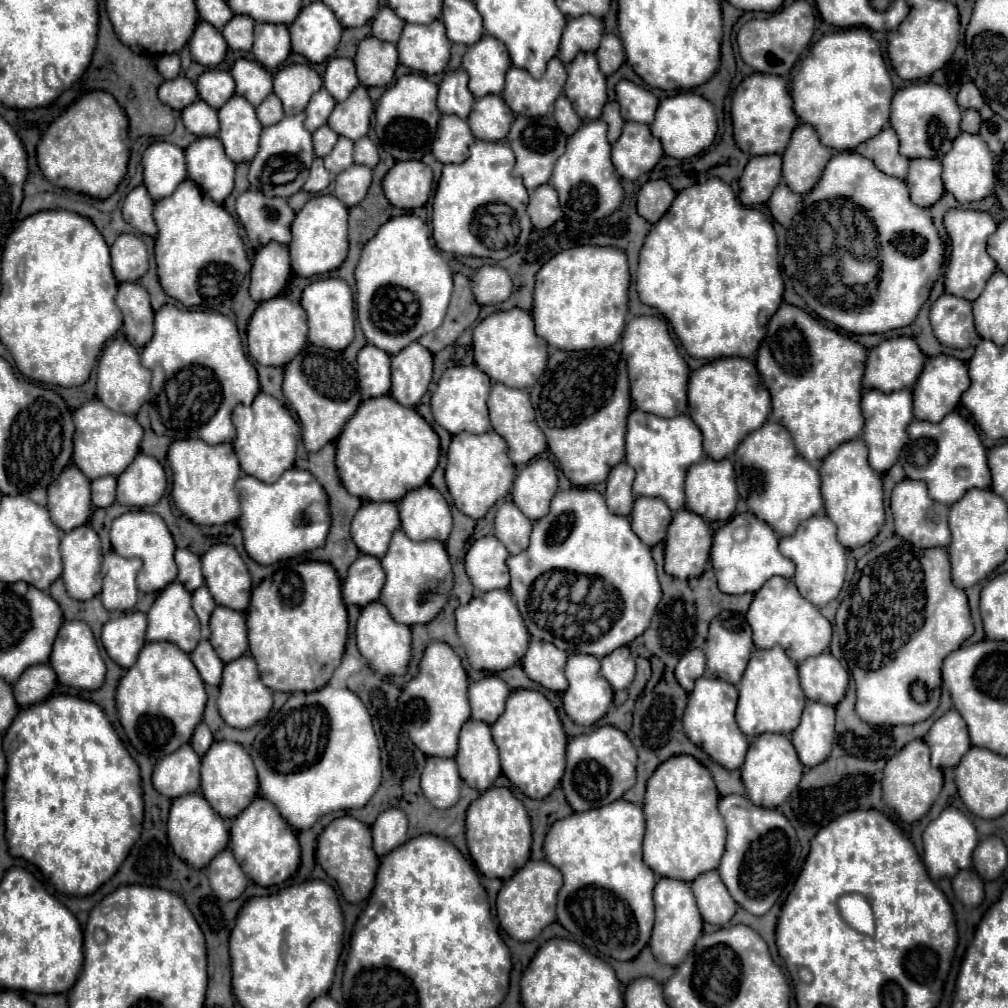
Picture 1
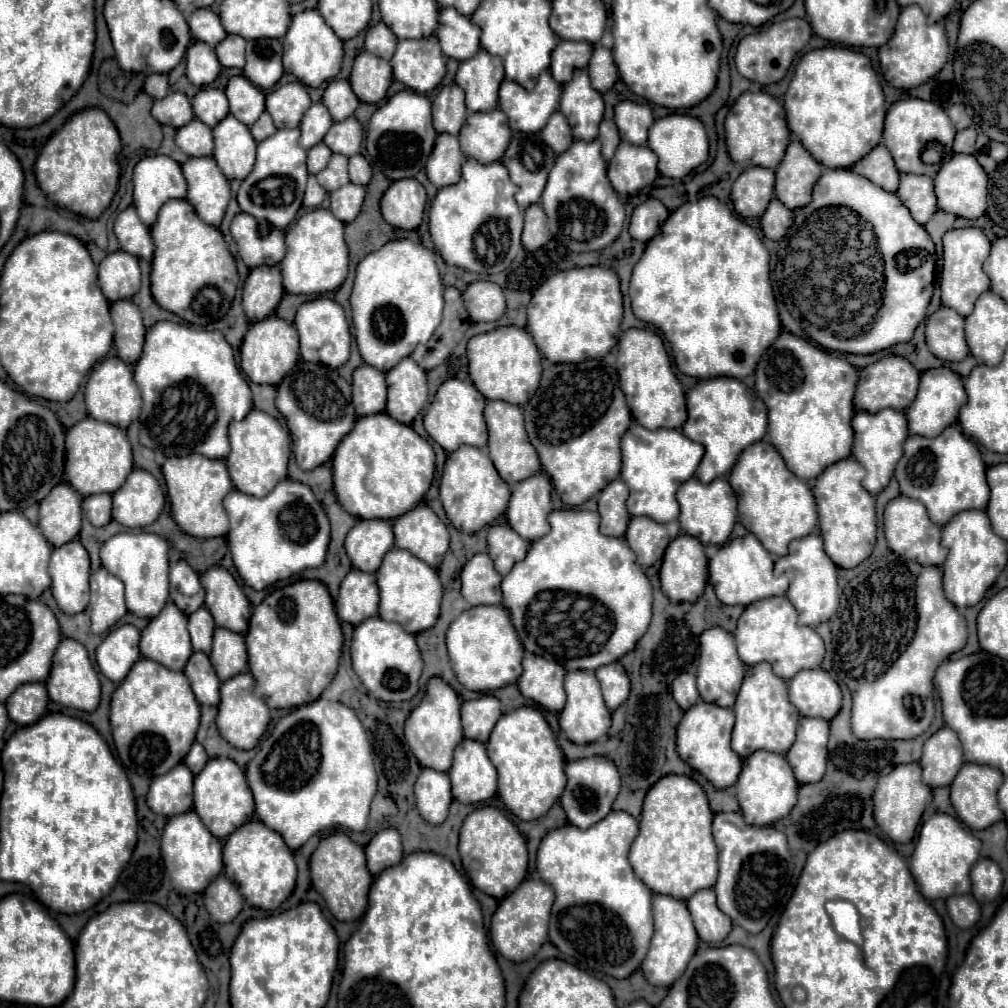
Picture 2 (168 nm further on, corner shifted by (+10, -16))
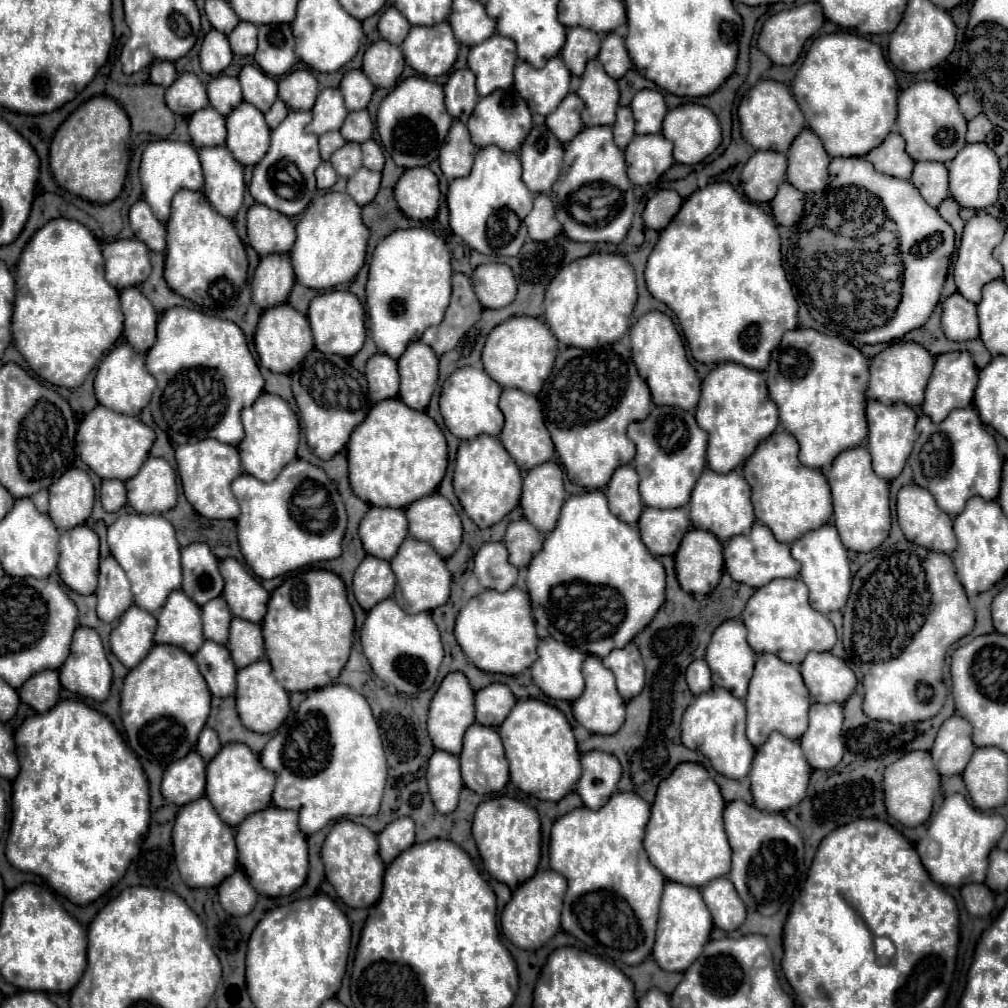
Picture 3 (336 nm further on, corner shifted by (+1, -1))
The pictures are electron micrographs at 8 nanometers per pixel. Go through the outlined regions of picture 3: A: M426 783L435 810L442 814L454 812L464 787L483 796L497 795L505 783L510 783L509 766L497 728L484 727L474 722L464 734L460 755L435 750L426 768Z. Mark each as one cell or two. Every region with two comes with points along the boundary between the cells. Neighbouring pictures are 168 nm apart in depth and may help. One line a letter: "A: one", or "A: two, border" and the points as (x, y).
A: two, border (458, 756), (461, 780), (464, 786)

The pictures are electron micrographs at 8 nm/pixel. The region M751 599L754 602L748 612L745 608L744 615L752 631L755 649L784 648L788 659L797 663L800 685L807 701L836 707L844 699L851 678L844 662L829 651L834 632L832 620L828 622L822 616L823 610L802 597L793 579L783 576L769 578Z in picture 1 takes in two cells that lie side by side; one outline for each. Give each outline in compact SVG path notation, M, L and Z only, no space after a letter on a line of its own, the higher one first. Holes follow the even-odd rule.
M773 576L756 592L751 599L754 600L748 608L744 610L746 621L748 621L749 628L752 631L752 641L755 649L769 649L772 647L782 647L788 659L793 663L799 663L812 656L818 656L824 651L829 651L831 645L831 638L834 632L834 624L832 620L828 622L822 616L823 610L814 606L805 600L804 597L798 592L793 579L783 578L783 576Z
M830 651L797 663L797 668L807 701L836 707L844 699L851 680L849 671Z

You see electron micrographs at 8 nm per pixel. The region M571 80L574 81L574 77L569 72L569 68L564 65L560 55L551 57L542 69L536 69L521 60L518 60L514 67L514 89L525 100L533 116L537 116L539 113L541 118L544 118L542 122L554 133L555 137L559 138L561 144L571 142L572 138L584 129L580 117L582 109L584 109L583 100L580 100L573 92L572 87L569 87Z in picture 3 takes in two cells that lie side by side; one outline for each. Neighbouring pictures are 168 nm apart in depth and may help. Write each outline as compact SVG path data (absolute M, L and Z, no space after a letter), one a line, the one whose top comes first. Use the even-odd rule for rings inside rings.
M560 55L551 57L542 69L521 60L514 67L514 89L525 100L531 114L539 113L541 118L551 114L571 92L571 80L574 81L574 77Z
M571 90L542 122L554 133L555 137L559 138L561 144L566 144L571 142L580 130L584 129L580 117L582 109L584 109L583 100L580 100L576 93Z

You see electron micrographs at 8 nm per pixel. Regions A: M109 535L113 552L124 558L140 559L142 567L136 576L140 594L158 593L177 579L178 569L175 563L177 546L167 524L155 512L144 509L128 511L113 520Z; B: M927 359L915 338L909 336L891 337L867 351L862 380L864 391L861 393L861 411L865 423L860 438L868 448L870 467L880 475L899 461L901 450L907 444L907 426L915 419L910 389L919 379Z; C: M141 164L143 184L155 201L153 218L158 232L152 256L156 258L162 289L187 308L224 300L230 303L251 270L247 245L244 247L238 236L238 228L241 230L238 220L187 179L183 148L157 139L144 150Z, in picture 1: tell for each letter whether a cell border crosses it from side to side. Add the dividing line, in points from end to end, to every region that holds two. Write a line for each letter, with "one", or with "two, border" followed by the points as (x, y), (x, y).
A: one
B: two, border (864, 389), (875, 388), (884, 392), (903, 388), (909, 390)
C: two, border (186, 179), (170, 195), (155, 201)

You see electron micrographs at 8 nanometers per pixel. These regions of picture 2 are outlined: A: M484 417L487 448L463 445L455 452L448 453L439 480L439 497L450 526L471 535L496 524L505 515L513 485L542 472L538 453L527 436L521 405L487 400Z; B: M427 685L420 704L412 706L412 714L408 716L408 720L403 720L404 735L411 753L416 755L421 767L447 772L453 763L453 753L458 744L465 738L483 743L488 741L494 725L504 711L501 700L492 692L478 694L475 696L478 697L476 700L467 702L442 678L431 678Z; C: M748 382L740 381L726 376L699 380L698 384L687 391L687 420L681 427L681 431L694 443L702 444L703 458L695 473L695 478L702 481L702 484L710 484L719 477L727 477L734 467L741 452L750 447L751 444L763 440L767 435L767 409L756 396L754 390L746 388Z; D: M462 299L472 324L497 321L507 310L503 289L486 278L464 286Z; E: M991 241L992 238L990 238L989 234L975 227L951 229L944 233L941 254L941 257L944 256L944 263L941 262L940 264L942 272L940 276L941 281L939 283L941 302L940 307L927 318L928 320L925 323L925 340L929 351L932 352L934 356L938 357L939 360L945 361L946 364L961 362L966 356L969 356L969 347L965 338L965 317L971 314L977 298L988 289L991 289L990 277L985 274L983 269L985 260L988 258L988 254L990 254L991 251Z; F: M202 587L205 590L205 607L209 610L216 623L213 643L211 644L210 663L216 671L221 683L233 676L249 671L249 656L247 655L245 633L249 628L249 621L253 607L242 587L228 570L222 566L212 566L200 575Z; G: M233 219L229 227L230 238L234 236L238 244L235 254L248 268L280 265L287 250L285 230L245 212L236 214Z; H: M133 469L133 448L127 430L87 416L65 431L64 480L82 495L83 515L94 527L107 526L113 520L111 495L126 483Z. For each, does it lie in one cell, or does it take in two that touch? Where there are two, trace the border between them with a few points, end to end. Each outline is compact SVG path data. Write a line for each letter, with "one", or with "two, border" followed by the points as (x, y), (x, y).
A: two, border (487, 448), (489, 458), (497, 473), (511, 488)
B: two, border (463, 700), (460, 704), (460, 722), (462, 734), (465, 737)
C: one
D: one
E: two, border (940, 305), (951, 307), (964, 317)
F: two, border (216, 627), (226, 627), (244, 635)
G: one
H: two, border (111, 494), (102, 492), (83, 497)

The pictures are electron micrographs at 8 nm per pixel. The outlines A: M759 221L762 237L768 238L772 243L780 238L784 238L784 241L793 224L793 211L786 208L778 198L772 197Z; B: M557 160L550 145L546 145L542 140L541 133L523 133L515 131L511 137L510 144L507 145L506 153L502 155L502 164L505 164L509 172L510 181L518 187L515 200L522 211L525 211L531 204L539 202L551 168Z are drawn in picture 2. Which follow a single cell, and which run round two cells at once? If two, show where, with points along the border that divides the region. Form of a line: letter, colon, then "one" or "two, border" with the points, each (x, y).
A: one
B: one

